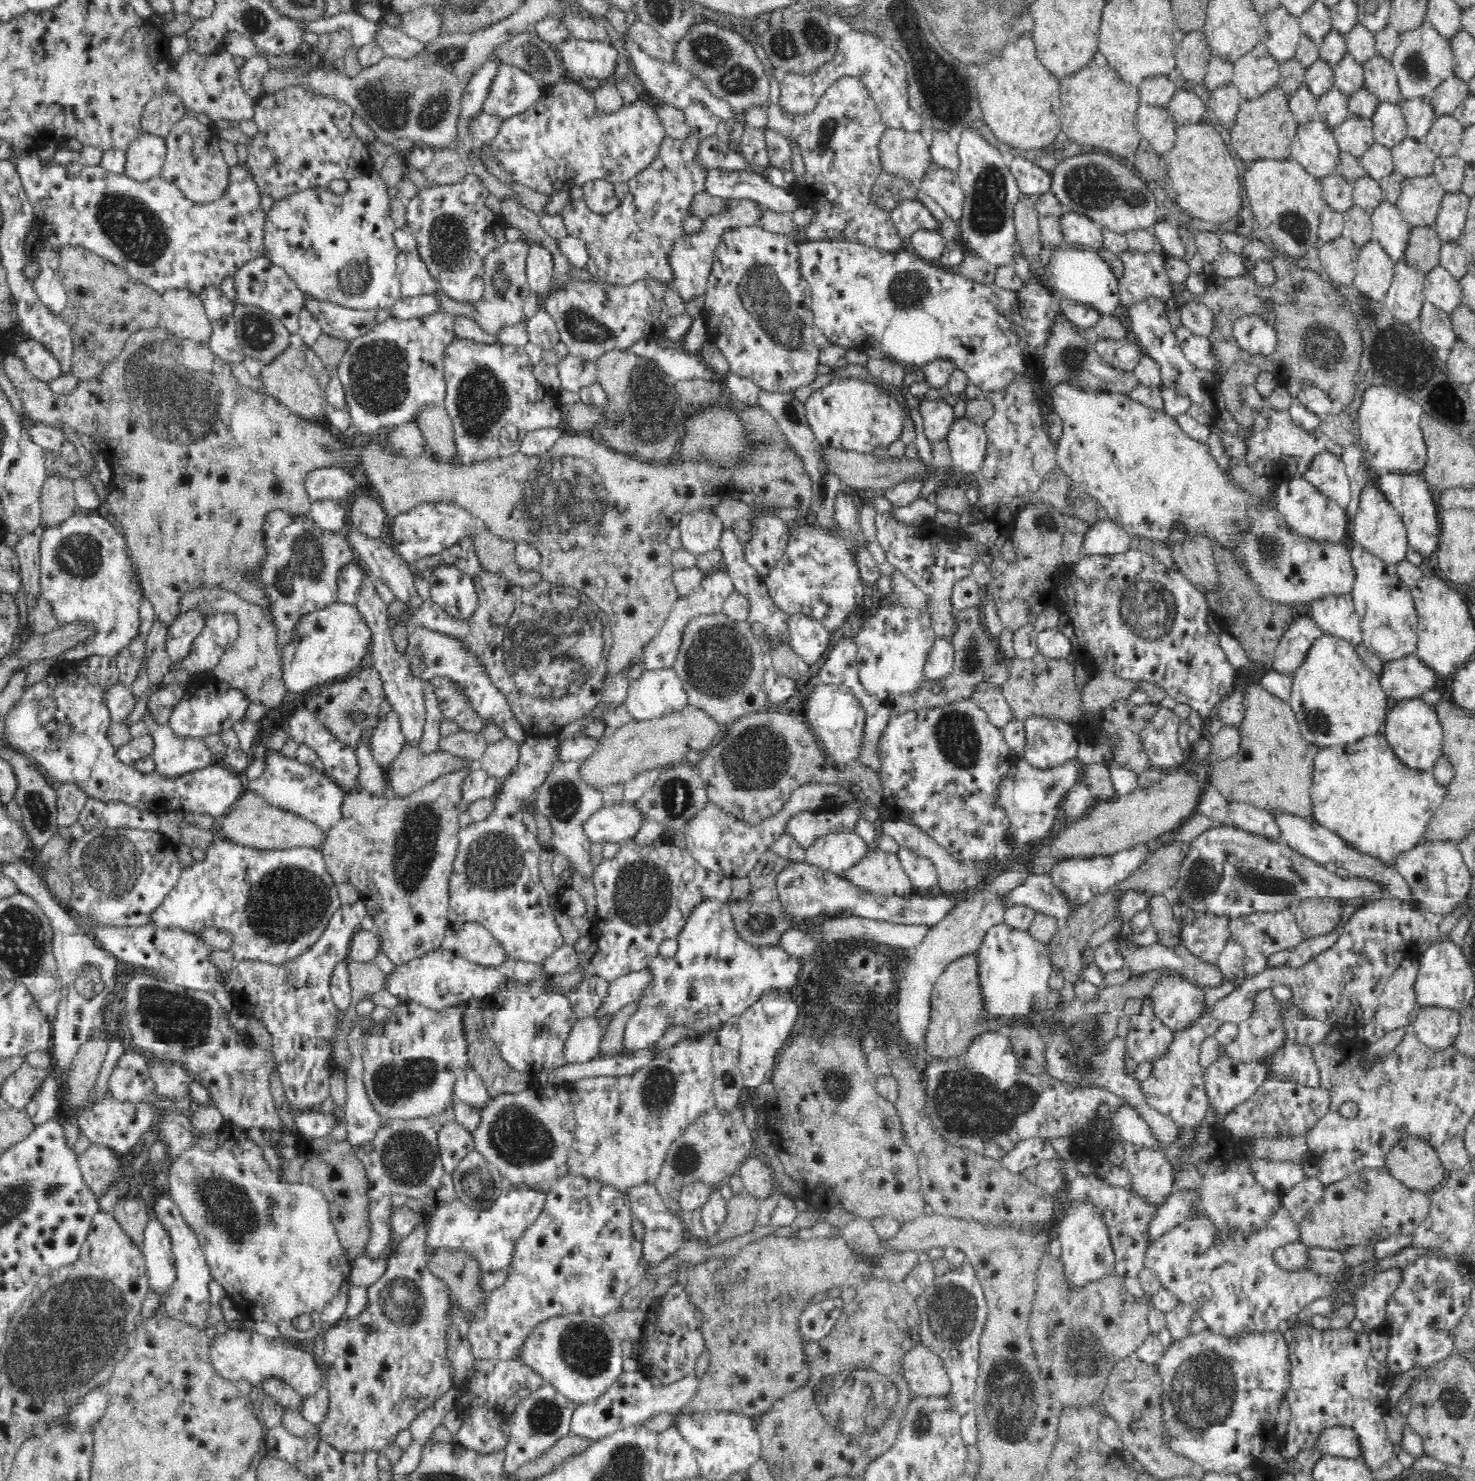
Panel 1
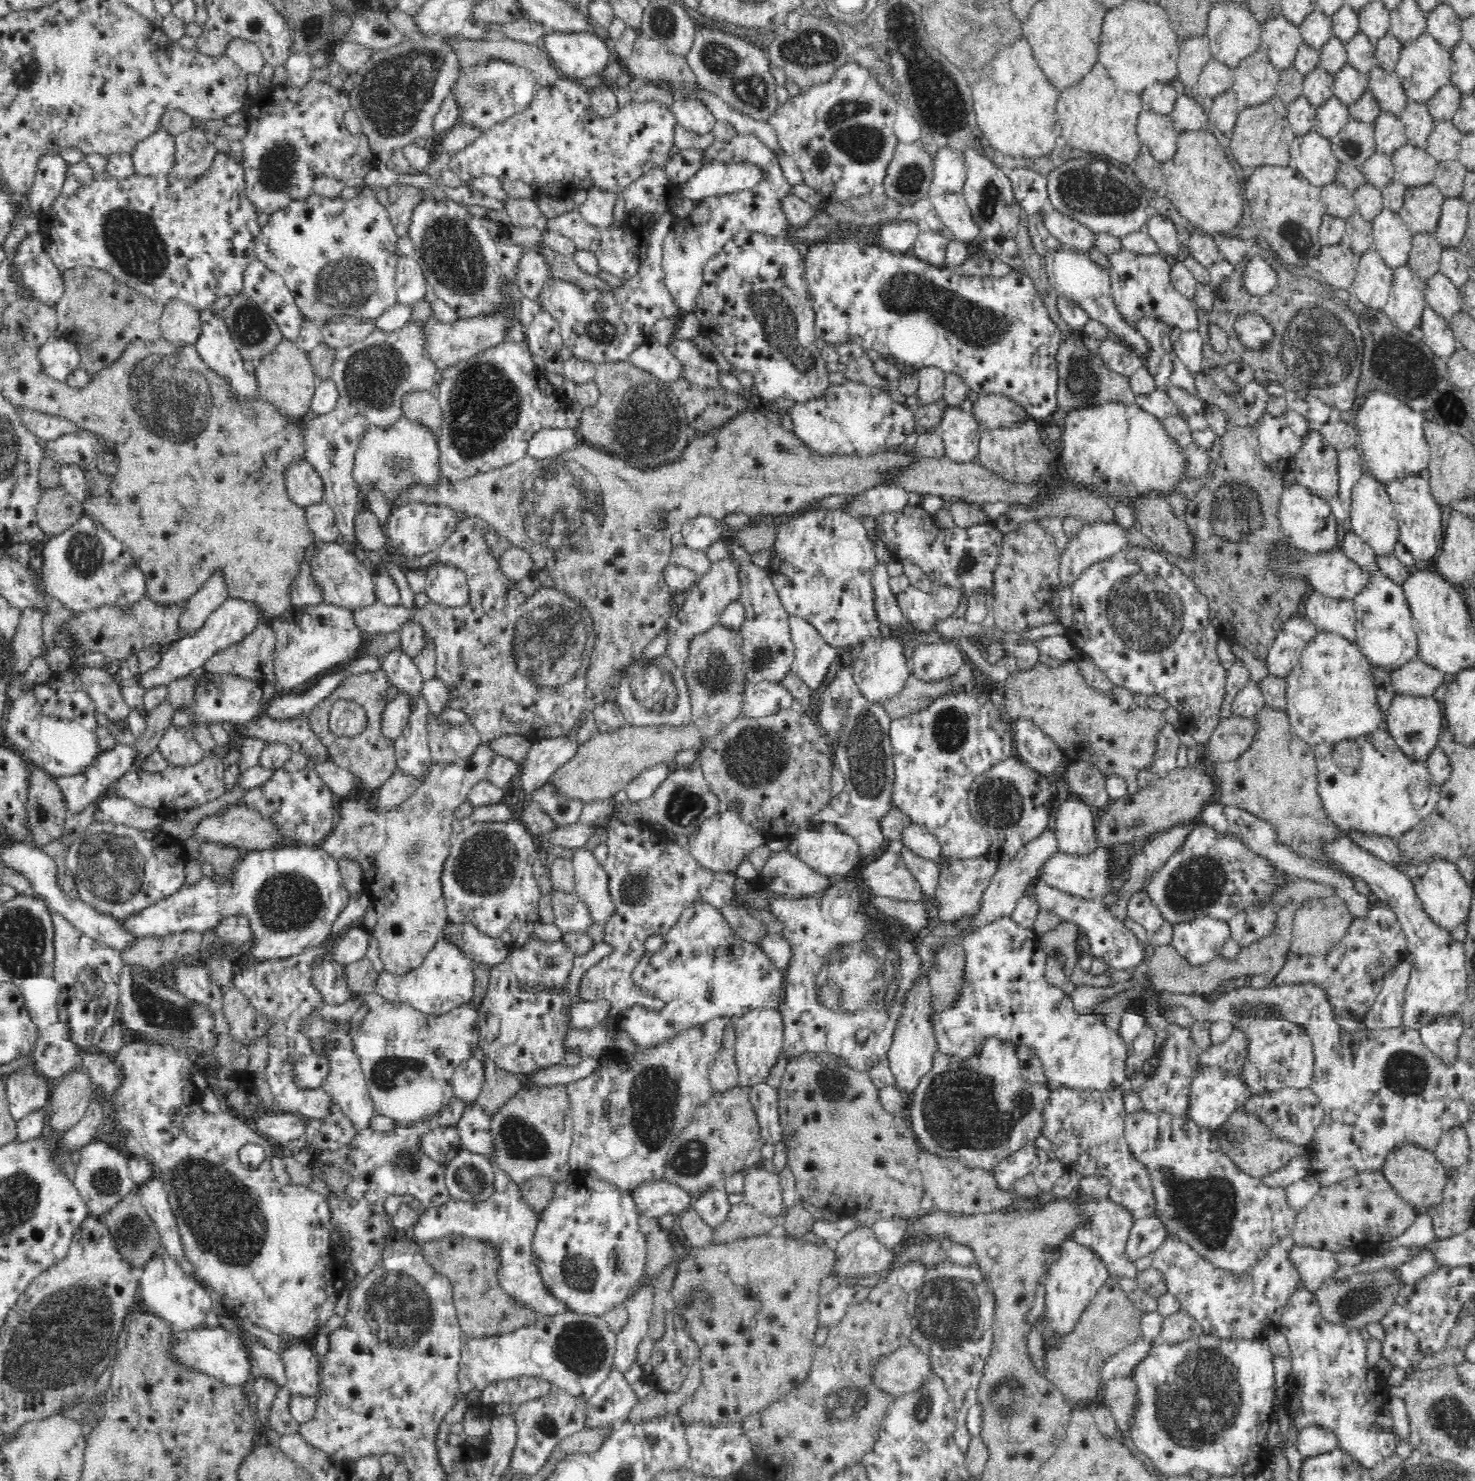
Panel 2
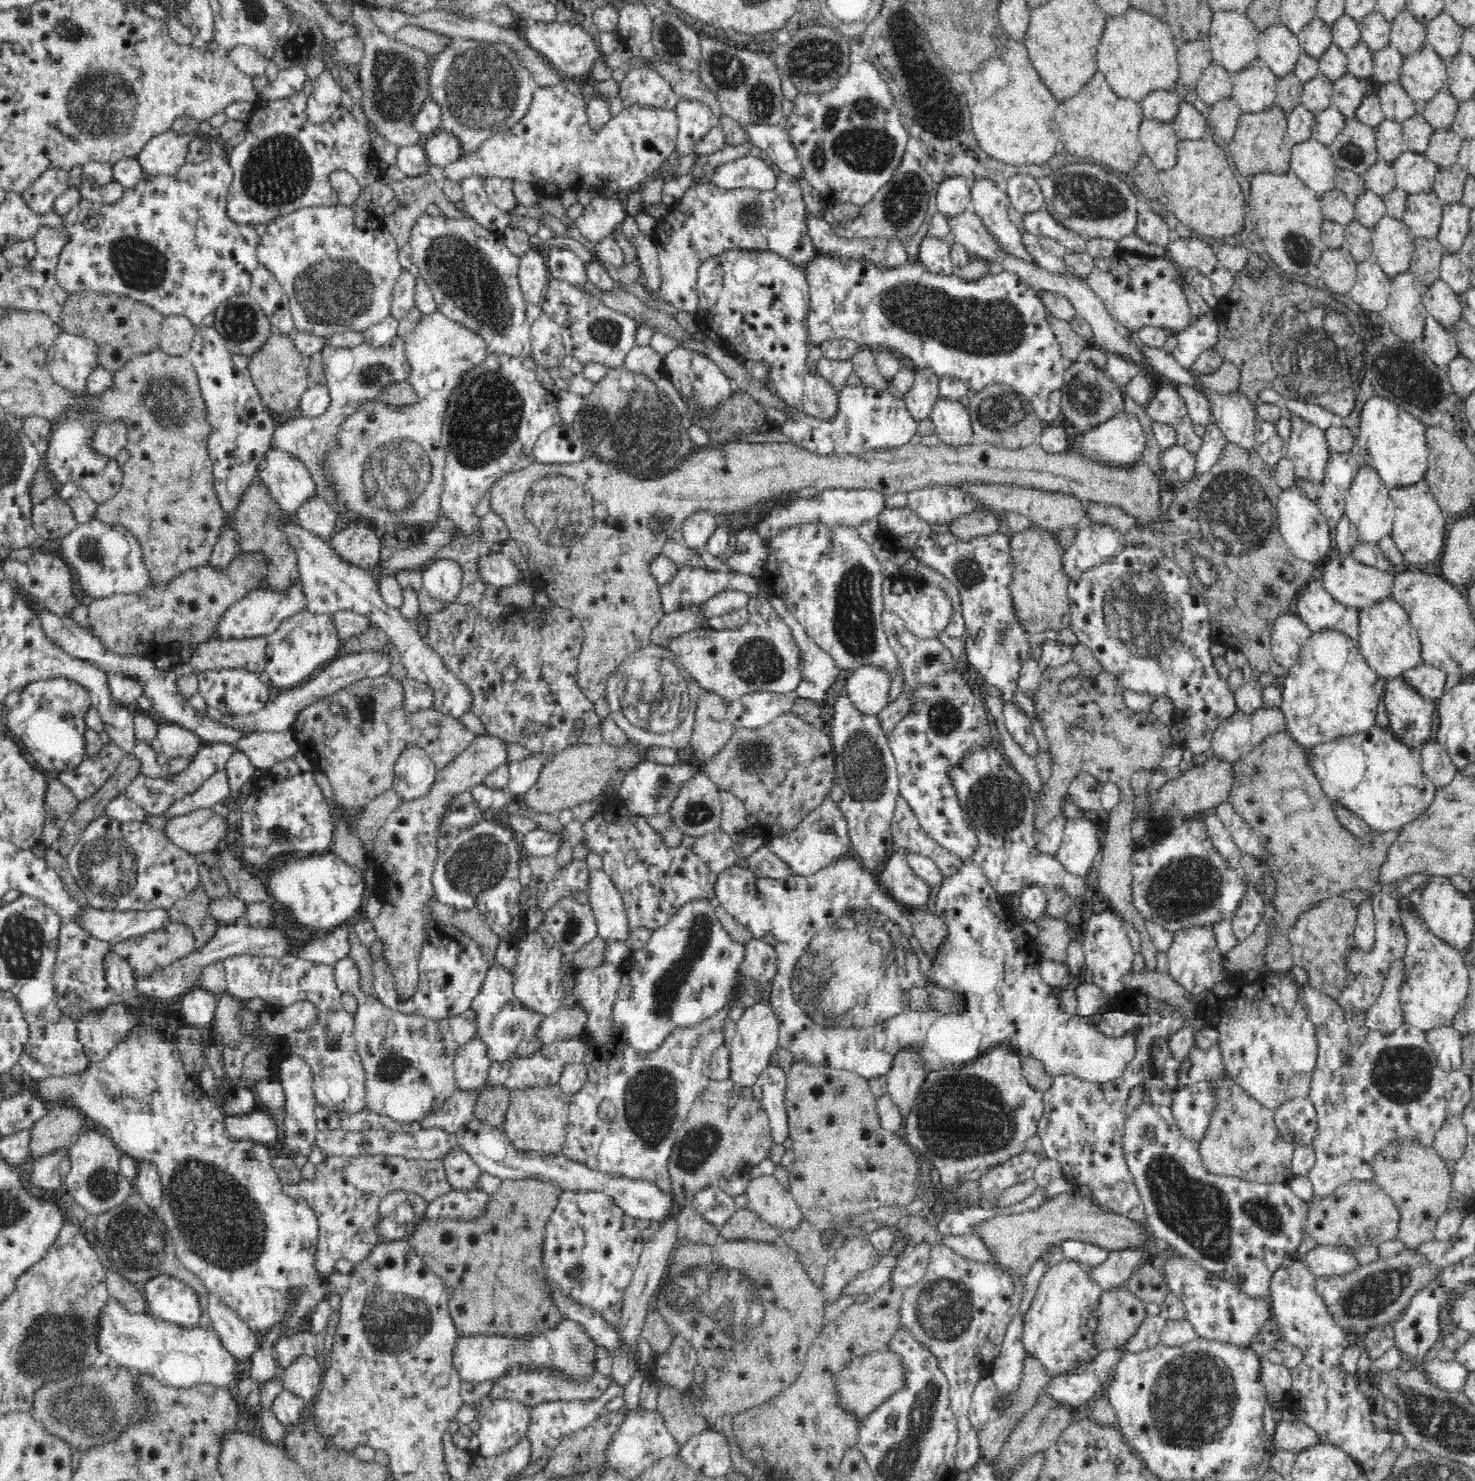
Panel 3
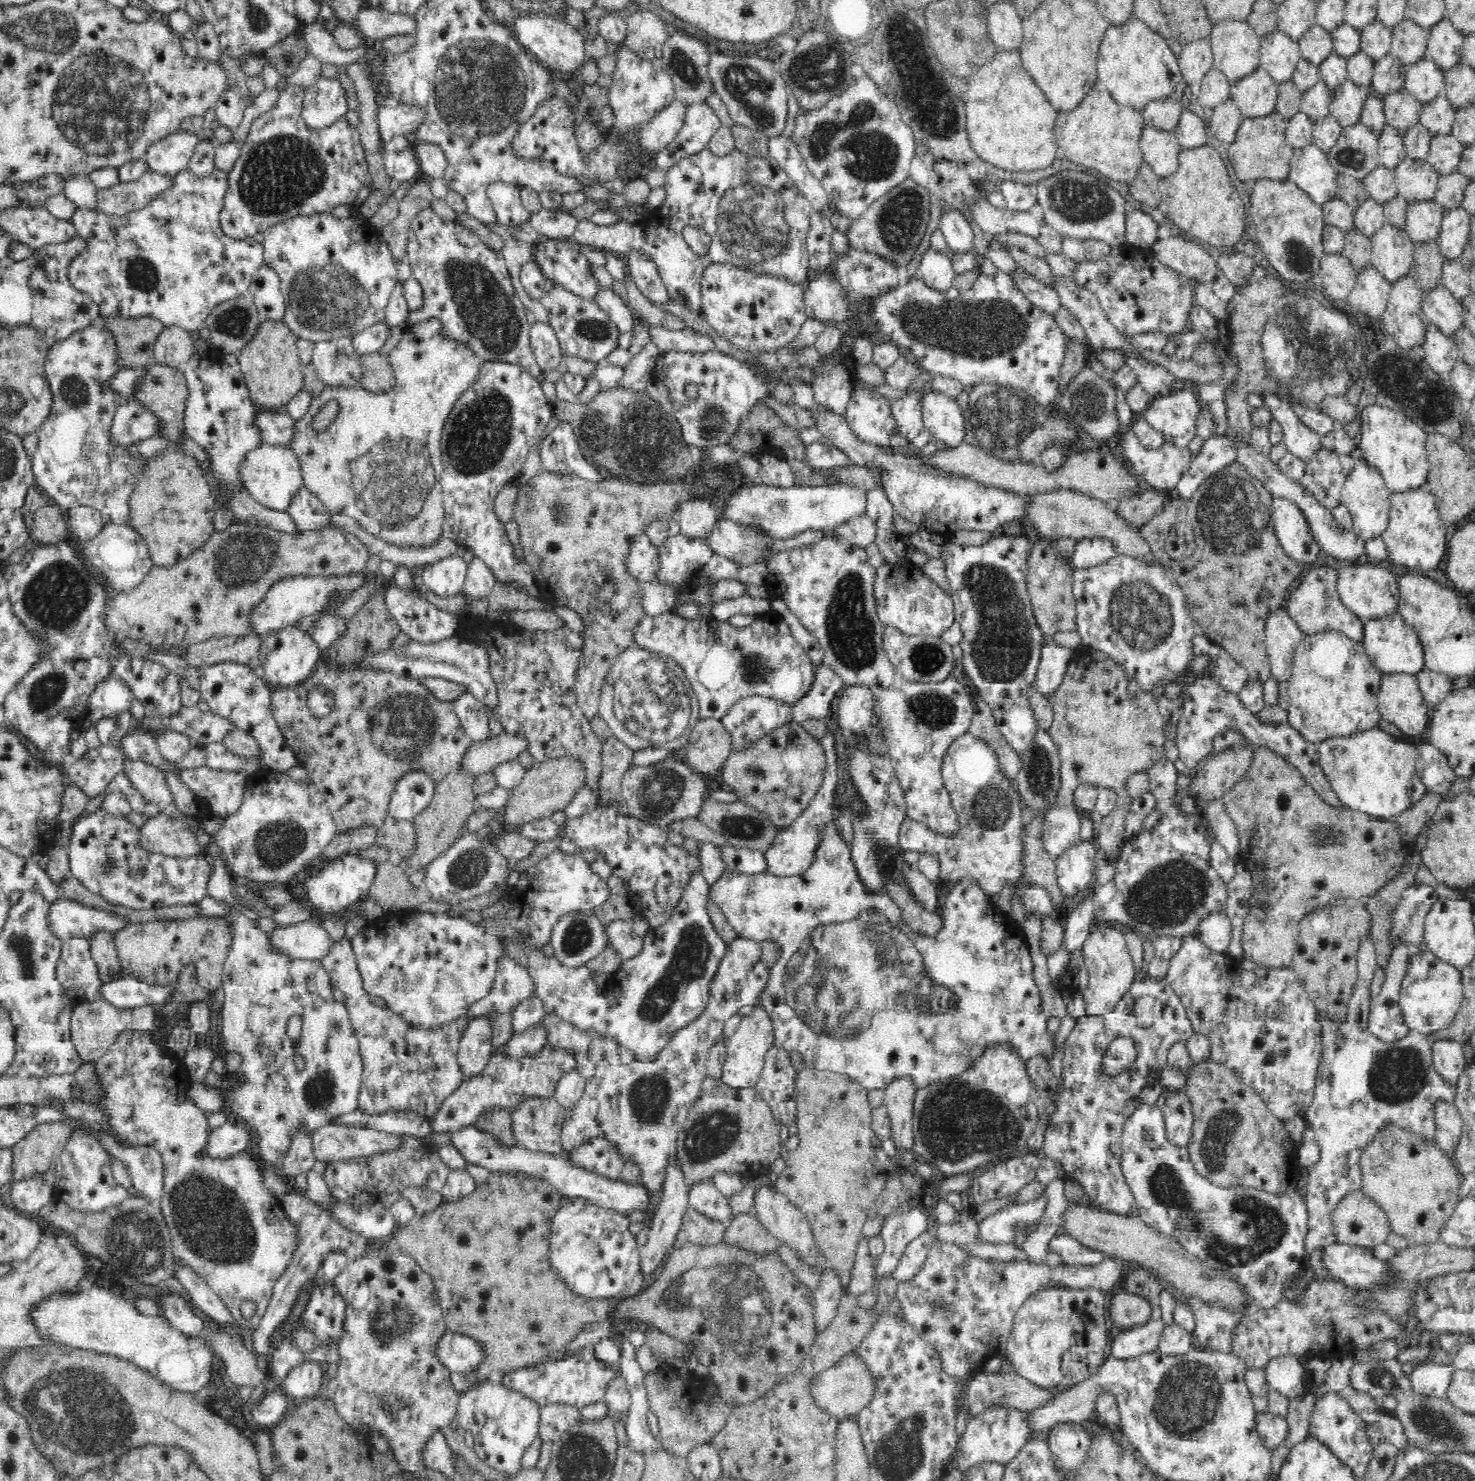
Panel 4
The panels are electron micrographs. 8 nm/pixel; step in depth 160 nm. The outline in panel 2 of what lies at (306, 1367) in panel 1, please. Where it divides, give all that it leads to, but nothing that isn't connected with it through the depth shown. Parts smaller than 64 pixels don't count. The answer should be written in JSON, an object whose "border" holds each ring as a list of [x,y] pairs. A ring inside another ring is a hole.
{"border":[[[204,1326],[192,1331],[178,1331],[177,1344],[174,1346],[173,1354],[188,1367],[197,1368],[232,1387],[243,1386],[246,1382],[253,1380],[253,1364],[250,1361],[250,1351],[244,1337],[240,1333],[222,1326],[210,1329]],[[286,1346],[278,1356],[283,1362],[292,1395],[312,1396],[318,1393],[320,1365],[314,1351],[304,1346]]]}

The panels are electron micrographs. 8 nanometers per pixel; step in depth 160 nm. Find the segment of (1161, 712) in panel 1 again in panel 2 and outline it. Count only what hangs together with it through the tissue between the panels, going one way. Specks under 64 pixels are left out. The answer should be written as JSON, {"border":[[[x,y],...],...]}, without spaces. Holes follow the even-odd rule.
{"border":[[[1165,722],[1157,731],[1154,739],[1155,751],[1151,767],[1151,772],[1157,775],[1157,778],[1166,777],[1170,771],[1176,768],[1176,756],[1178,756],[1178,748],[1180,748],[1180,738],[1178,737],[1179,729],[1174,728],[1170,722]]]}

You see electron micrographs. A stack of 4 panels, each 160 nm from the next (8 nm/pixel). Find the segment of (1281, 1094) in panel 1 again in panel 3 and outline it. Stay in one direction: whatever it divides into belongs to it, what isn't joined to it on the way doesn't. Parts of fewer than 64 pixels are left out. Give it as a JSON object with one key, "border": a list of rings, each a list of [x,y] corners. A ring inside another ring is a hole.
{"border":[[[1292,1097],[1273,1108],[1273,1119],[1286,1143],[1294,1147],[1312,1145],[1318,1126],[1318,1113],[1310,1097]]]}

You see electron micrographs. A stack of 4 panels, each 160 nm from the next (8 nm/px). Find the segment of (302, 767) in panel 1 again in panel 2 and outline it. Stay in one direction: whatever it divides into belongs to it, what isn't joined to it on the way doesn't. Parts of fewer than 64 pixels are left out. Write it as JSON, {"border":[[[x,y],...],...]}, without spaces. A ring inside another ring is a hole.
{"border":[[[306,767],[298,772],[286,772],[277,768],[266,782],[247,789],[243,802],[260,810],[281,825],[291,844],[320,846],[335,824],[335,795],[320,780],[317,770]]]}

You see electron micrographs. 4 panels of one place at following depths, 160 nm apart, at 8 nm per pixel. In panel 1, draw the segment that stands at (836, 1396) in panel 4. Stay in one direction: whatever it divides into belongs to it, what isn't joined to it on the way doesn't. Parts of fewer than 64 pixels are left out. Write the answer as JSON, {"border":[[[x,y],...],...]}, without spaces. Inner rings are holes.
{"border":[[[923,1344],[915,1345],[910,1352],[907,1353],[906,1360],[903,1361],[903,1374],[906,1378],[906,1383],[910,1387],[910,1391],[914,1395],[932,1395],[936,1398],[948,1398],[952,1392],[952,1383],[950,1382],[950,1375],[946,1371],[946,1367],[942,1357],[936,1354],[932,1349],[929,1349]]]}

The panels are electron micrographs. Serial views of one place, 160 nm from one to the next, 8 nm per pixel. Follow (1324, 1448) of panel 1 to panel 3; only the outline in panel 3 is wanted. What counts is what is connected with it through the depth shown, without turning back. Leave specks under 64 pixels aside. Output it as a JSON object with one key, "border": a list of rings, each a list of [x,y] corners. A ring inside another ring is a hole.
{"border":[[[1280,1420],[1277,1421],[1276,1436],[1271,1444],[1276,1450],[1297,1454],[1308,1450],[1308,1448],[1317,1447],[1321,1443],[1318,1432],[1302,1421]]]}

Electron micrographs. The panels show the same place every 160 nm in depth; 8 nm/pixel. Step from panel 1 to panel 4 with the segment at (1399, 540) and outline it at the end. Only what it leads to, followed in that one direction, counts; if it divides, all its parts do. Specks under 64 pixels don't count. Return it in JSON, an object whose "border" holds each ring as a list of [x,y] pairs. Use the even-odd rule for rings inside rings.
{"border":[[[1358,461],[1354,468],[1348,474],[1343,487],[1341,488],[1341,503],[1343,504],[1350,513],[1353,520],[1353,532],[1364,541],[1370,540],[1371,538],[1382,537],[1384,531],[1389,526],[1389,509],[1391,508],[1391,490],[1386,486],[1383,476],[1380,471],[1367,463],[1366,461]]]}

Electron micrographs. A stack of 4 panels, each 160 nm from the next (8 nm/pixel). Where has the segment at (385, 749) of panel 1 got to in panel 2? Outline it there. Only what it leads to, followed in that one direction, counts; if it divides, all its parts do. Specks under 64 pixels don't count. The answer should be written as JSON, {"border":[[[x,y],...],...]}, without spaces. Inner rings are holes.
{"border":[[[398,694],[394,700],[386,702],[381,714],[380,730],[382,736],[390,742],[395,742],[410,714],[409,696]]]}

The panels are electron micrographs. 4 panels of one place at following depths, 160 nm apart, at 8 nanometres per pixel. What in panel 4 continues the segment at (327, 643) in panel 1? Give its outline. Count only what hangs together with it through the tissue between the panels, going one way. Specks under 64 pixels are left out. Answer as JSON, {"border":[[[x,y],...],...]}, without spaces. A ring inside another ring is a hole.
{"border":[[[292,625],[277,630],[275,634],[262,637],[260,660],[264,670],[263,680],[273,689],[282,687],[295,687],[305,682],[318,668],[318,660],[322,658],[322,650],[311,630],[301,629]]]}

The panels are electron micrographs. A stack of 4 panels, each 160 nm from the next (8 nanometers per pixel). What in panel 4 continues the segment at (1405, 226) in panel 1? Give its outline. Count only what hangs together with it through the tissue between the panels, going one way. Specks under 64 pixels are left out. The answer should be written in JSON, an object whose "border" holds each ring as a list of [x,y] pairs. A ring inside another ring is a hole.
{"border":[[[1385,222],[1371,237],[1370,265],[1393,283],[1408,275],[1413,263],[1414,242],[1402,227]]]}

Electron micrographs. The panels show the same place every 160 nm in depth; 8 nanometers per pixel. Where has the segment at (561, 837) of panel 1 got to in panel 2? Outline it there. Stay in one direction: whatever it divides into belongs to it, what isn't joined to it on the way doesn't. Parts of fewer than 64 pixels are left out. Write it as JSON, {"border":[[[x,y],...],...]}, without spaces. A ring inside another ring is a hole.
{"border":[[[551,778],[531,793],[532,802],[549,815],[558,827],[565,827],[578,822],[584,801],[569,797]],[[591,846],[573,848],[571,861],[575,874],[575,892],[589,908],[593,922],[604,924],[614,912],[607,872],[598,862]]]}

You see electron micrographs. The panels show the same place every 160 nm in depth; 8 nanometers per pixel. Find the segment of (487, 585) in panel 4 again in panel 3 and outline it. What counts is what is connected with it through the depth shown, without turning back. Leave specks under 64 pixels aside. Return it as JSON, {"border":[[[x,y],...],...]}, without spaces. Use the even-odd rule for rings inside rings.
{"border":[[[503,552],[494,553],[481,561],[481,578],[486,583],[495,584],[497,587],[509,587],[518,584],[520,568],[514,560]]]}

